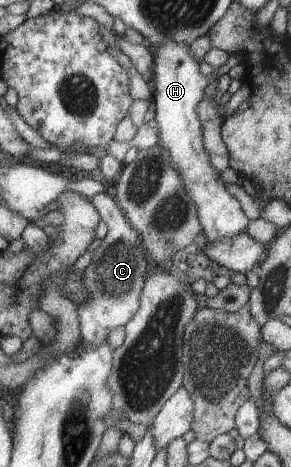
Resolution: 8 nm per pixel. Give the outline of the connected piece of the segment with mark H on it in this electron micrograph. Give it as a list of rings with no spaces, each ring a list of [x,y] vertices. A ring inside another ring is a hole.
[[[166,40],[162,46],[154,50],[156,62],[153,66],[152,85],[154,87],[155,119],[160,126],[160,146],[164,146],[172,154],[172,162],[180,172],[184,186],[192,200],[198,206],[198,214],[204,235],[202,242],[219,242],[224,238],[234,238],[246,233],[251,220],[244,214],[242,204],[236,196],[232,196],[226,188],[223,176],[212,166],[210,152],[204,142],[204,126],[198,116],[198,106],[206,97],[206,86],[218,80],[227,71],[222,67],[210,76],[202,74],[201,62],[192,54],[190,46],[178,44],[176,40]]]

